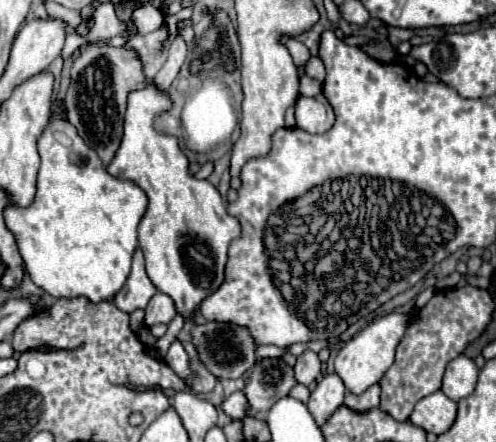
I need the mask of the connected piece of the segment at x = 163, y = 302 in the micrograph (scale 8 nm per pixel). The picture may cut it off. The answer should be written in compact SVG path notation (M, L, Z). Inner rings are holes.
M160 292L150 300L150 304L146 306L146 314L144 314L144 326L152 328L154 324L170 324L170 320L176 316L174 312L174 302L170 300L170 296L162 296Z

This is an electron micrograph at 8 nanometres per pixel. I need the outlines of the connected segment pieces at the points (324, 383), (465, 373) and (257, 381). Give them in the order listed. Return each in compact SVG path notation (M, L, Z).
M328 374L318 380L306 404L318 426L324 426L330 420L330 416L344 404L344 394L346 388L342 380L338 380L338 376Z
M458 356L446 368L442 392L448 398L452 398L454 402L458 402L460 398L470 396L470 392L474 392L476 380L478 380L478 368L476 368L474 360L466 358L466 356Z
M264 358L256 364L250 382L244 386L248 400L246 414L250 418L264 418L274 402L284 398L294 388L294 372L280 358Z

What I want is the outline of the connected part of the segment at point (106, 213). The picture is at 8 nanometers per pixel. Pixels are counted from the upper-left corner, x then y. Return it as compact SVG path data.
M64 112L50 120L42 138L38 140L42 158L38 172L38 190L30 208L6 208L6 226L14 232L20 256L30 280L54 298L74 300L84 296L92 304L112 300L128 280L132 254L138 248L138 224L146 212L148 196L132 182L112 178L94 150L74 132L74 126L64 118Z

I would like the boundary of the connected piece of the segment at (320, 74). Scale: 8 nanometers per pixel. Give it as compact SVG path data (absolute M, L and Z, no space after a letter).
M310 58L308 60L308 64L306 64L306 72L308 72L308 76L310 78L316 78L318 82L322 82L324 80L324 64L322 64L322 60L320 58Z

